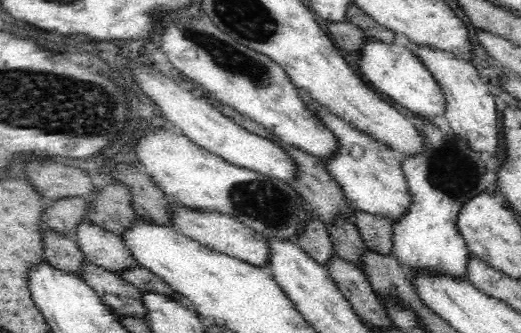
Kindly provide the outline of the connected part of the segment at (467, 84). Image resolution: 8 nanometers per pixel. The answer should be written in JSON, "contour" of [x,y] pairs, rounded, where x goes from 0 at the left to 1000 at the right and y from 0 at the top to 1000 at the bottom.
{"contour":[[[800,138],[791,156],[821,201],[839,249],[845,249],[858,297],[858,333],[854,351],[864,381],[881,414],[900,432],[900,444],[916,459],[939,459],[950,471],[962,435],[962,387],[954,381],[954,321],[950,321],[944,264],[931,252],[912,198],[893,180],[877,180],[869,162],[858,162],[846,150],[818,147],[816,138]]]}

